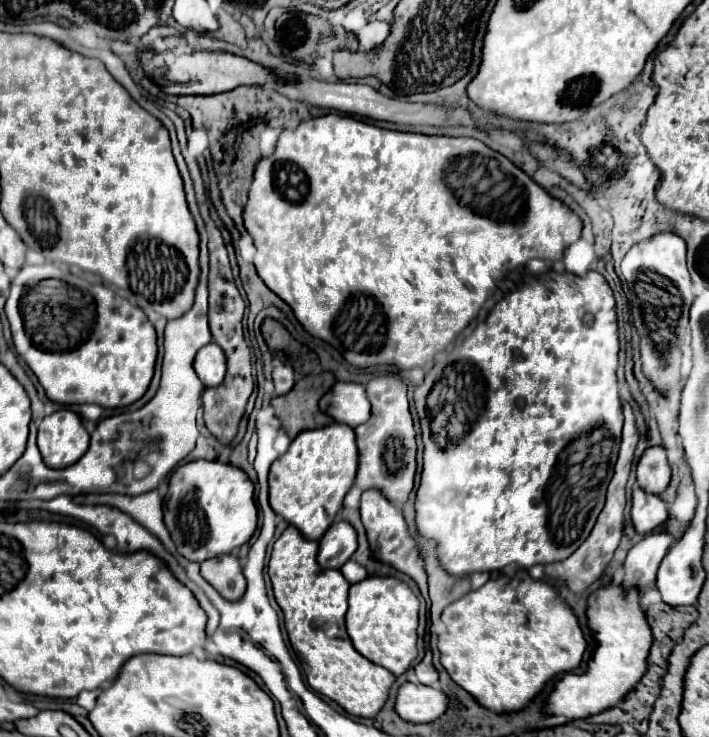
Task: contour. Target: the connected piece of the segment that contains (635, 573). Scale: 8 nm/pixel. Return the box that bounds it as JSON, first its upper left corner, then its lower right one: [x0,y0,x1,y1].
[624,532,672,592]

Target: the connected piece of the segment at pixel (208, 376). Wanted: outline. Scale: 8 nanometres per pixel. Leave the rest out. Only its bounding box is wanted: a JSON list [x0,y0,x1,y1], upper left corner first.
[194,344,226,386]

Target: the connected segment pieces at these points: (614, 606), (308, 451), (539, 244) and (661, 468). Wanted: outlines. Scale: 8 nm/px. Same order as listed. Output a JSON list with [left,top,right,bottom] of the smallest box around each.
[[544,586,650,720],[270,422,358,540],[242,114,582,370],[636,448,670,494]]

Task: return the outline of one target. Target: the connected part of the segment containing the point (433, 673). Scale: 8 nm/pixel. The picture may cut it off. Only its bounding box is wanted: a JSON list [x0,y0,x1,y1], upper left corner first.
[414,652,438,686]

